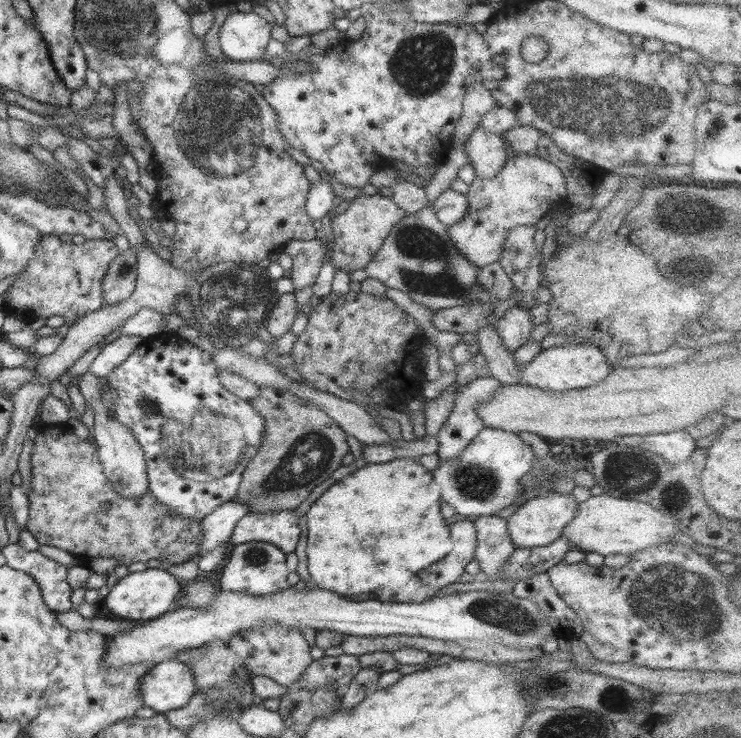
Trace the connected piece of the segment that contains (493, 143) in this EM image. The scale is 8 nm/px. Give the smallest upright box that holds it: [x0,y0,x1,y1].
[463,128,511,178]

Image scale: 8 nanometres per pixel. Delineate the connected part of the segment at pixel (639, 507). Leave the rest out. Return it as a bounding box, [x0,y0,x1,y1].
[561,493,680,557]

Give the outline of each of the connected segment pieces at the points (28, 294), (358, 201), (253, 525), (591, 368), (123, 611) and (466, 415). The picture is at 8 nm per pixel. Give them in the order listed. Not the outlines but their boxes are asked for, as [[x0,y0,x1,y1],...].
[[4,235,118,326],[319,194,407,275],[229,510,302,554],[519,342,612,392],[100,566,182,621],[437,377,504,462]]

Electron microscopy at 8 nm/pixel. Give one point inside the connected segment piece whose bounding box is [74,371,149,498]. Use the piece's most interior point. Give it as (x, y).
(122, 458)

